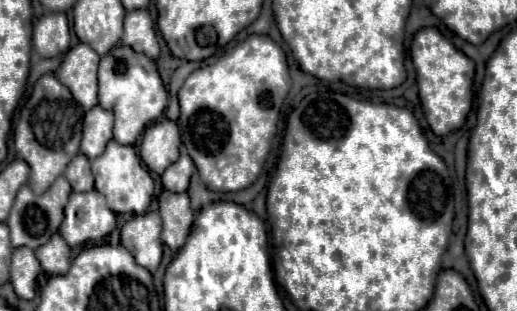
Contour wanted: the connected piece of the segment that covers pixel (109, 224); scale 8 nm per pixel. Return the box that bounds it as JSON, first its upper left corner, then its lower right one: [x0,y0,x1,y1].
[60,190,116,246]

